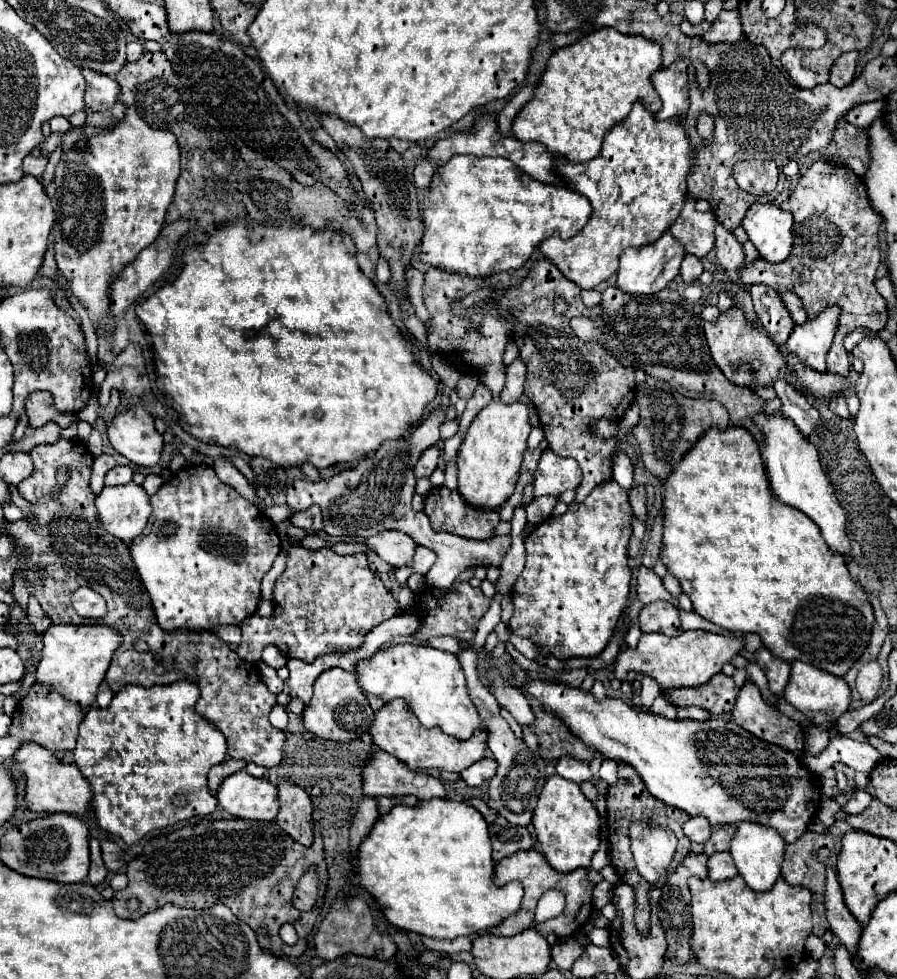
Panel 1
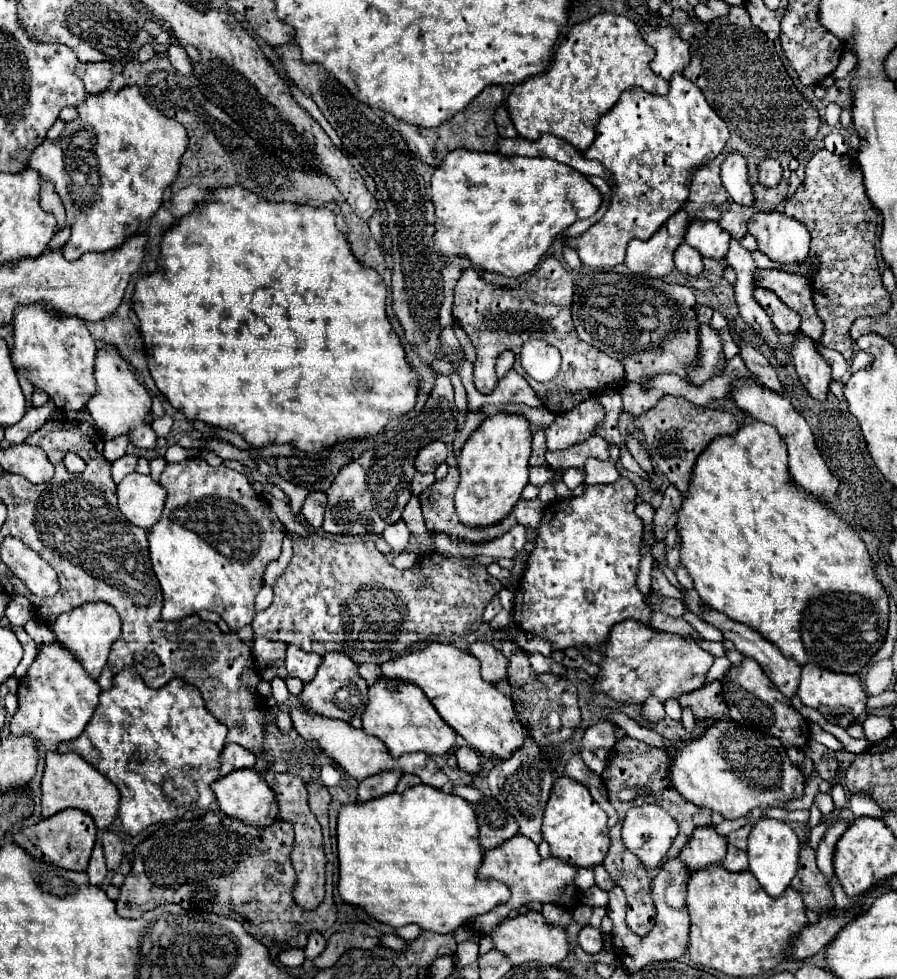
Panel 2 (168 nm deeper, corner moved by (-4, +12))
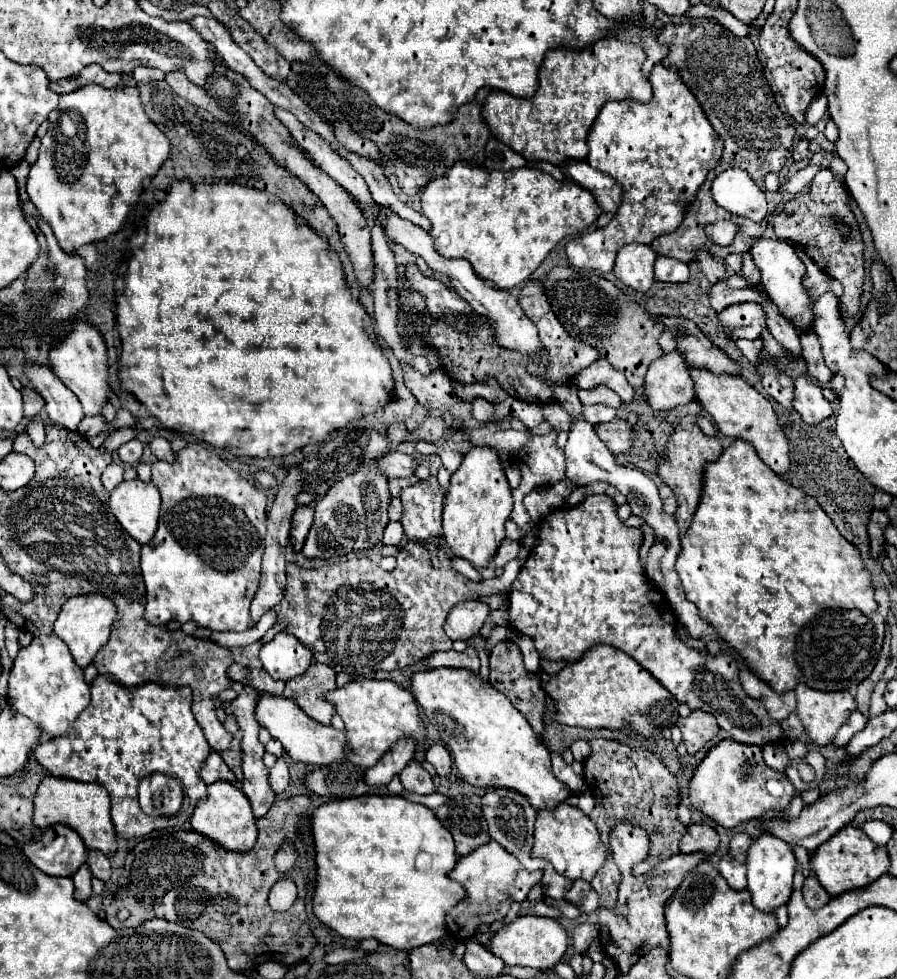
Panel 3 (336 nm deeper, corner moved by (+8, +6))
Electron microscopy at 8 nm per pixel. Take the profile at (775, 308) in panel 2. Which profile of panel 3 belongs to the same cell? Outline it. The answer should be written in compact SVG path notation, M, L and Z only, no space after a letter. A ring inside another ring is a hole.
M744 302L728 306L718 314L720 324L730 340L756 340L766 328L766 316L756 302Z

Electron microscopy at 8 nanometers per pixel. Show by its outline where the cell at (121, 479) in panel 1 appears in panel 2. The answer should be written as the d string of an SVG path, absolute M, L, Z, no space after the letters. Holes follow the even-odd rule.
M126 454L118 460L112 462L112 480L118 484L126 474L132 474L136 470L136 462L138 458L134 454Z

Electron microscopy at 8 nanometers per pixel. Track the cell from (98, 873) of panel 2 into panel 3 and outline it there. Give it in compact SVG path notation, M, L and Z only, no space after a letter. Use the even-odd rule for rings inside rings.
M80 866L80 870L72 876L74 880L74 898L80 900L80 902L86 902L90 896L92 896L92 886L90 886L90 880L92 880L92 874L88 870L88 866Z

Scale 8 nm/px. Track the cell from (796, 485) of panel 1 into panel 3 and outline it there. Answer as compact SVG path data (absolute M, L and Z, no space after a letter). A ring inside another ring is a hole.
M692 368L690 376L694 380L696 390L696 402L712 416L714 424L718 424L718 430L724 436L742 438L752 442L758 456L776 472L786 474L790 468L790 456L788 456L788 440L778 424L778 418L772 410L772 404L752 386L746 384L740 376L734 374L712 374L704 368Z

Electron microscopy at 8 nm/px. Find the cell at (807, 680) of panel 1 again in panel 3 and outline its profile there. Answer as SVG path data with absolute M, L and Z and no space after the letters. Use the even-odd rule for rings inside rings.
M798 684L794 692L798 698L796 714L816 746L830 744L840 726L848 720L848 714L856 710L856 700L848 690L820 692Z

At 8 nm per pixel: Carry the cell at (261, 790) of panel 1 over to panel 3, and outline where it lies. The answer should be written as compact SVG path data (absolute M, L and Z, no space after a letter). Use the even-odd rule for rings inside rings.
M228 782L210 784L206 800L196 804L194 814L190 818L194 832L216 842L218 846L224 846L224 850L232 850L232 852L248 852L256 844L258 828L254 822L256 822L256 818L252 814L248 798L244 796L244 792L240 788L236 788L234 784L228 784Z

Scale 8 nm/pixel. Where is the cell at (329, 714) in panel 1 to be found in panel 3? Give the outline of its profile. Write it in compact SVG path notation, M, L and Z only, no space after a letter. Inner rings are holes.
M312 662L304 674L286 682L284 696L296 700L296 704L316 722L330 724L334 708L318 694L326 694L334 688L336 688L336 672L326 664Z

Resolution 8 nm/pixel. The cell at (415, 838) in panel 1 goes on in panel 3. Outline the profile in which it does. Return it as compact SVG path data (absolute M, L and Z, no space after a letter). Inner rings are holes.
M364 794L364 796L358 796L358 798L334 800L334 802L326 802L326 804L318 806L310 814L310 828L312 828L312 836L314 836L314 850L316 850L316 886L314 886L314 896L312 896L312 912L322 924L326 924L328 928L336 930L344 938L354 938L354 940L374 938L380 944L392 946L396 950L414 950L416 946L424 946L424 944L436 942L436 940L440 940L444 936L444 932L446 932L444 916L446 916L448 910L452 910L456 906L456 902L460 902L466 896L466 892L464 892L464 888L458 882L448 878L448 872L458 862L458 856L454 852L454 840L448 834L448 830L444 830L440 826L440 820L434 816L434 812L430 808L426 808L422 804L408 802L402 796Z

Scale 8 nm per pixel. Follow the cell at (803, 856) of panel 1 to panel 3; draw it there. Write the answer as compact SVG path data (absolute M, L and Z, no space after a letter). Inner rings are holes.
M806 880L804 882L804 900L808 908L822 908L828 904L832 896L818 884L818 880Z

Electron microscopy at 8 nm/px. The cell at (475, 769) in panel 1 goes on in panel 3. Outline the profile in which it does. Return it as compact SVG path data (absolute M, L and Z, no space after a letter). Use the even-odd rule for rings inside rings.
M434 744L426 750L426 760L436 768L436 772L440 776L448 776L450 774L450 768L452 768L452 758L450 758L450 752L440 746L440 744Z

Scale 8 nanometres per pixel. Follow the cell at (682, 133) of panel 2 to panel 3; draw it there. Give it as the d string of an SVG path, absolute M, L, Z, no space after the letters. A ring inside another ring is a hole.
M660 64L660 66L654 66L652 72L654 72L654 96L650 102L646 104L636 100L606 102L594 126L590 128L590 134L588 134L590 152L586 156L586 162L592 168L604 174L610 174L614 180L618 180L624 186L624 200L616 216L606 228L586 232L578 238L572 238L566 244L566 256L574 268L600 270L608 274L612 272L614 258L622 246L632 242L650 244L654 238L676 230L676 226L680 226L680 222L684 220L686 208L692 204L692 198L696 198L696 190L704 184L708 172L718 164L722 156L722 140L714 132L712 124L708 122L694 94L684 86L684 80L680 78L680 72L676 70L676 66L664 68Z

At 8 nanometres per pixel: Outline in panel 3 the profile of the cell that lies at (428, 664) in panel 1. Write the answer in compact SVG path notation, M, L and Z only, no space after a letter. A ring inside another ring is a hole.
M456 668L422 670L412 676L412 692L420 708L424 708L424 714L430 720L430 724L434 724L434 728L440 732L440 738L446 750L452 754L458 774L468 784L478 788L518 790L518 794L524 794L536 810L552 810L570 796L570 788L554 776L550 752L532 732L528 720L508 702L508 698L504 698L504 694L486 684L478 674Z

